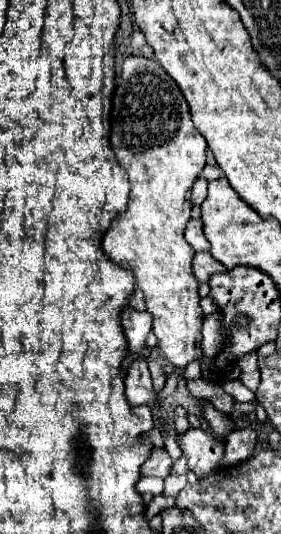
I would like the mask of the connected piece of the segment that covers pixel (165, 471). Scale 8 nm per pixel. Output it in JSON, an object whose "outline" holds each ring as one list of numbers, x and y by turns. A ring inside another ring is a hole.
{"outline":[[154,448,150,458,144,462,142,466,142,476,158,476,158,478,166,478,172,472,174,462,170,460,168,452,164,448]]}

